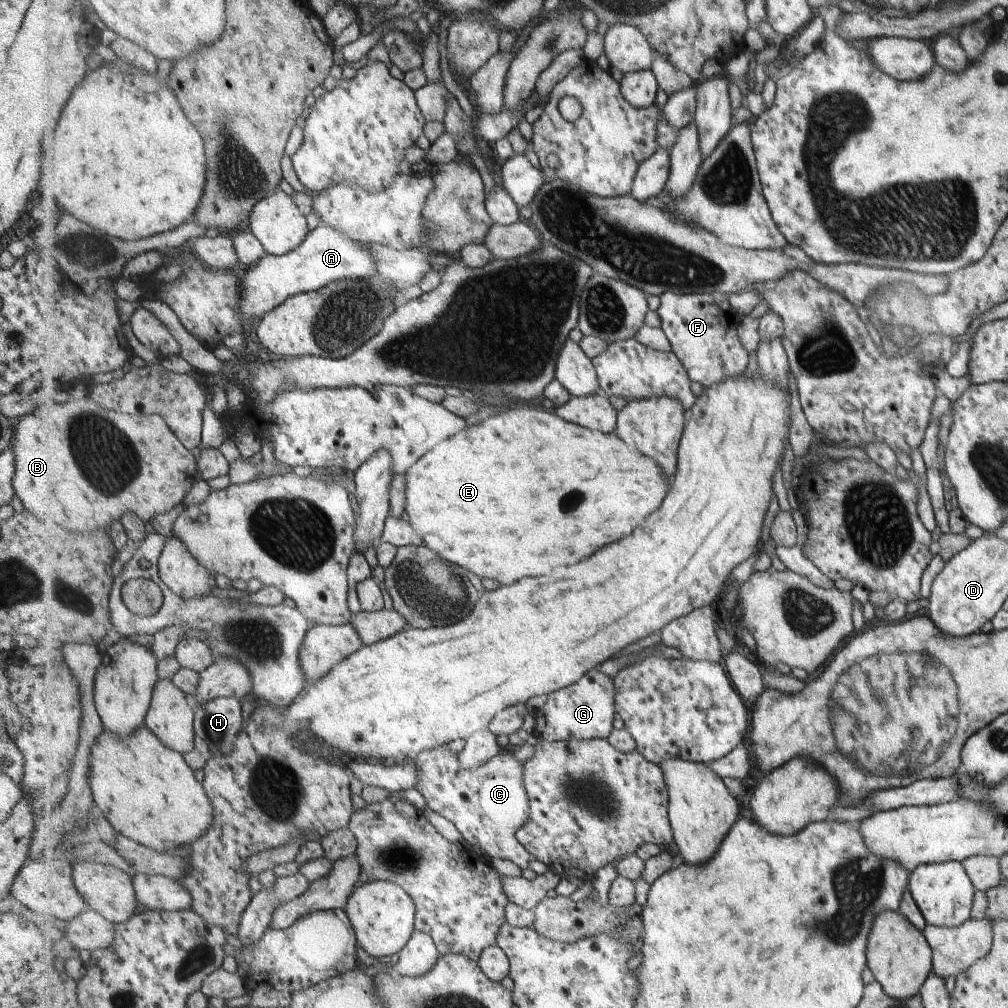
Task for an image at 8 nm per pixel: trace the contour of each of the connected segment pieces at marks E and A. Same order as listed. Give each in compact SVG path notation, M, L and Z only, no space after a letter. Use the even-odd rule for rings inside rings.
M526 406L513 408L507 412L498 413L488 418L483 424L469 426L463 432L451 436L435 446L428 454L425 454L407 474L406 493L406 519L415 529L421 540L431 550L439 554L449 563L463 566L481 578L497 578L501 584L513 584L525 576L551 576L551 570L559 566L573 566L595 552L599 552L603 546L609 546L621 538L627 538L633 534L637 526L641 526L655 510L659 510L667 497L667 492L673 483L673 476L666 477L659 464L653 458L647 458L639 450L631 450L616 433L605 434L601 430L589 430L579 424L567 422L555 413L543 407Z
M320 225L310 232L305 241L290 254L282 256L266 255L253 270L244 274L239 300L241 324L247 330L255 327L271 310L286 302L289 298L303 293L320 290L347 278L373 278L379 273L379 266L373 258L367 243L360 242L335 230L333 226Z

